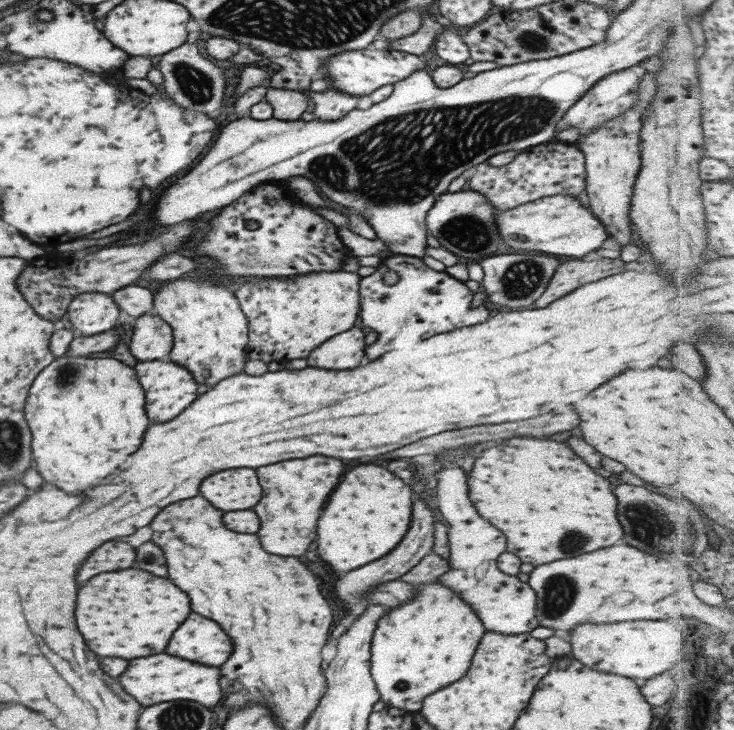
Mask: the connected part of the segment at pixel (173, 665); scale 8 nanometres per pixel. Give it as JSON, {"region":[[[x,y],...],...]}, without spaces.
{"region":[[[153,654],[137,660],[129,660],[125,672],[119,676],[121,688],[133,696],[141,706],[151,706],[167,700],[193,700],[193,702],[212,708],[222,700],[221,688],[217,684],[219,672],[217,668],[205,668],[201,664],[191,664],[187,660],[179,660],[169,654]]]}

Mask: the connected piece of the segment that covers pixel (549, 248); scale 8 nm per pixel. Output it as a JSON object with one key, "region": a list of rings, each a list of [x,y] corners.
{"region":[[[555,194],[555,196],[543,196],[509,210],[496,211],[494,223],[501,241],[513,250],[524,252],[537,250],[536,253],[545,252],[554,256],[579,259],[591,250],[598,252],[599,246],[607,238],[603,224],[592,215],[589,208],[584,208],[575,196]]]}

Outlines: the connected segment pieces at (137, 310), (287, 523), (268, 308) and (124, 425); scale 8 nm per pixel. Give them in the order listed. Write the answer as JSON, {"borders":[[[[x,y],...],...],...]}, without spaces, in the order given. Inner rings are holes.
{"borders":[[[[127,285],[109,294],[113,298],[119,310],[125,314],[137,318],[148,312],[152,312],[153,294],[145,286]]],[[[309,456],[303,460],[285,460],[279,464],[269,464],[257,468],[255,472],[263,490],[259,504],[255,504],[253,508],[259,518],[257,538],[261,548],[277,556],[301,558],[309,542],[315,538],[317,518],[327,500],[327,494],[331,494],[343,474],[343,462],[327,456]]],[[[313,272],[283,280],[251,280],[234,285],[234,295],[246,316],[248,326],[246,346],[248,360],[261,360],[268,364],[272,360],[283,358],[285,360],[305,358],[315,346],[319,346],[327,338],[349,330],[355,324],[359,312],[357,280],[359,276],[355,272]]],[[[112,356],[54,357],[33,380],[24,404],[25,422],[31,433],[33,468],[45,484],[69,496],[83,496],[87,488],[109,476],[139,448],[141,436],[149,426],[135,372]]]]}

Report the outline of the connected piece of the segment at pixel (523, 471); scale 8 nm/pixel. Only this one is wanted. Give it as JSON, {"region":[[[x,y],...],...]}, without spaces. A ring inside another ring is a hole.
{"region":[[[511,438],[511,440],[505,440],[497,446],[491,448],[482,449],[476,456],[472,464],[472,468],[466,478],[467,483],[467,497],[471,501],[471,505],[477,511],[480,517],[483,517],[491,525],[495,526],[497,530],[503,532],[505,536],[505,542],[507,542],[507,548],[505,550],[520,560],[520,563],[527,563],[533,565],[533,567],[551,563],[553,560],[561,560],[561,558],[571,558],[571,556],[579,556],[579,554],[585,554],[585,552],[591,552],[591,550],[599,550],[599,548],[605,548],[605,546],[611,546],[615,544],[615,540],[621,538],[621,525],[617,522],[616,506],[617,498],[611,494],[609,490],[609,482],[601,476],[597,476],[595,472],[591,472],[565,444],[559,444],[559,442],[551,442],[551,440],[533,440],[533,438]]]}

